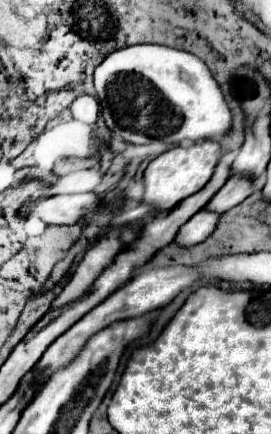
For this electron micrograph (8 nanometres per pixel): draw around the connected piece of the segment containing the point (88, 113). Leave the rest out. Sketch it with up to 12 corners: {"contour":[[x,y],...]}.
{"contour":[[81,95],[71,105],[77,121],[95,125],[99,103]]}

